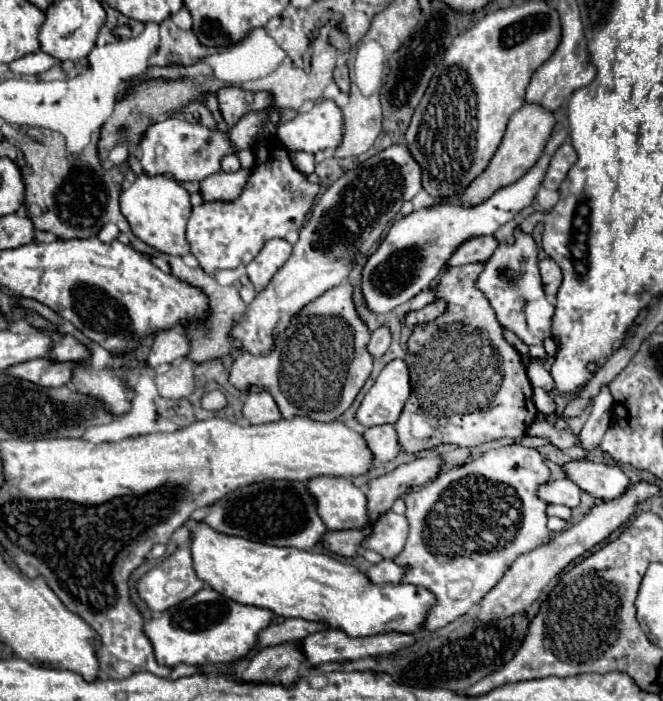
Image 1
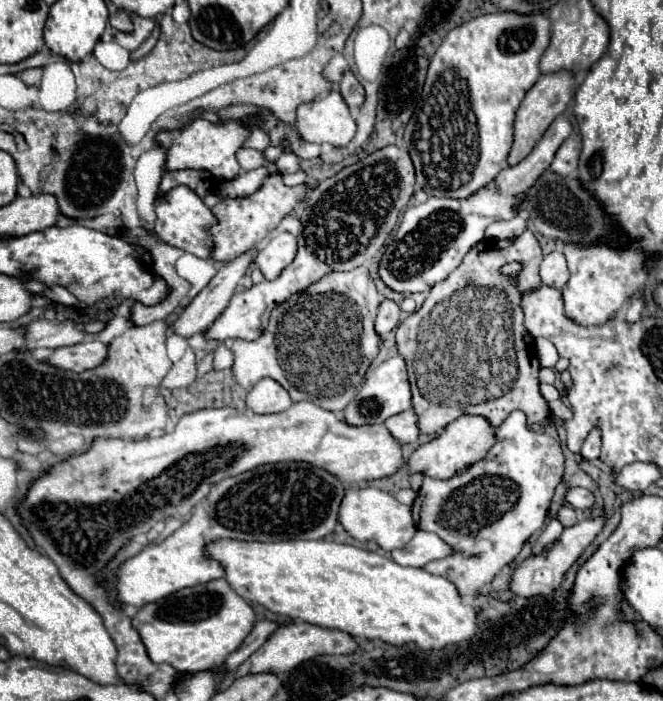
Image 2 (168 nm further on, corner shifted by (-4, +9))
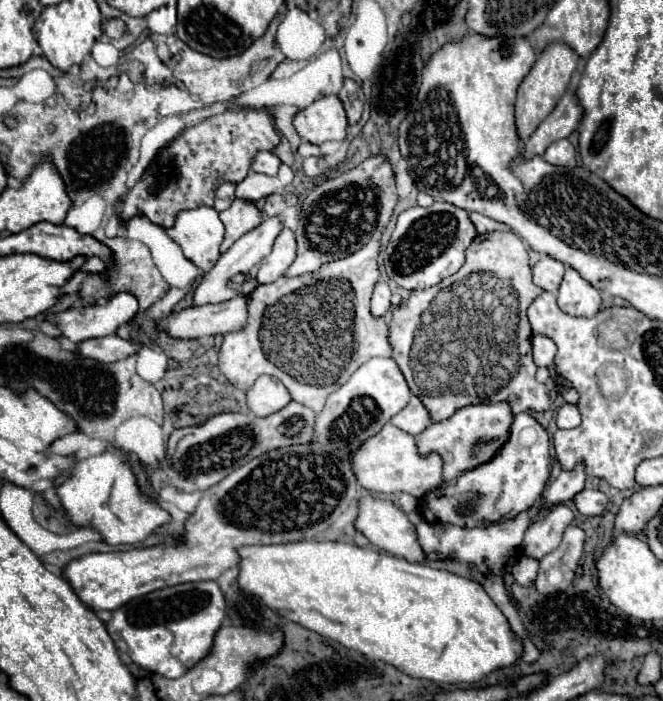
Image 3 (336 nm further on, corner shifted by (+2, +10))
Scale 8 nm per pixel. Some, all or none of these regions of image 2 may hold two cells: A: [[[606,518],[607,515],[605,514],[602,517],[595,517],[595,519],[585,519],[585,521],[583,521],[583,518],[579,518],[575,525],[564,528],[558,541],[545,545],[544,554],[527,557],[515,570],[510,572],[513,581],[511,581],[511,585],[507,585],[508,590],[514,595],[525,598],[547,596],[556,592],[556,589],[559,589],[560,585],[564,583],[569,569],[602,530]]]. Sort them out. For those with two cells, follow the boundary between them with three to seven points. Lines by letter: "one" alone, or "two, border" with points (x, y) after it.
A: one

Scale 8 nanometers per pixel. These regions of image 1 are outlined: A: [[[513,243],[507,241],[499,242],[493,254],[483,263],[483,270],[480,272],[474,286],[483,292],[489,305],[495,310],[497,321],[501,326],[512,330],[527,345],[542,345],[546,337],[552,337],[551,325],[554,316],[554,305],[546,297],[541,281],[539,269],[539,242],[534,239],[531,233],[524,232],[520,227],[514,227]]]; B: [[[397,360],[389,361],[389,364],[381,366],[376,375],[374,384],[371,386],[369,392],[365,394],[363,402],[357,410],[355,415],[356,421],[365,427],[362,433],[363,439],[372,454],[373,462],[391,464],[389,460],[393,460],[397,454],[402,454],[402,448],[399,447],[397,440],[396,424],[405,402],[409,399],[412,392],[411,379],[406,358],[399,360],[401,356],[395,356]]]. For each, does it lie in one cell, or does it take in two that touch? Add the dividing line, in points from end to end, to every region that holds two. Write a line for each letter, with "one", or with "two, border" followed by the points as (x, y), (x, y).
A: one
B: two, border (394, 424), (383, 423), (370, 425), (365, 428)

